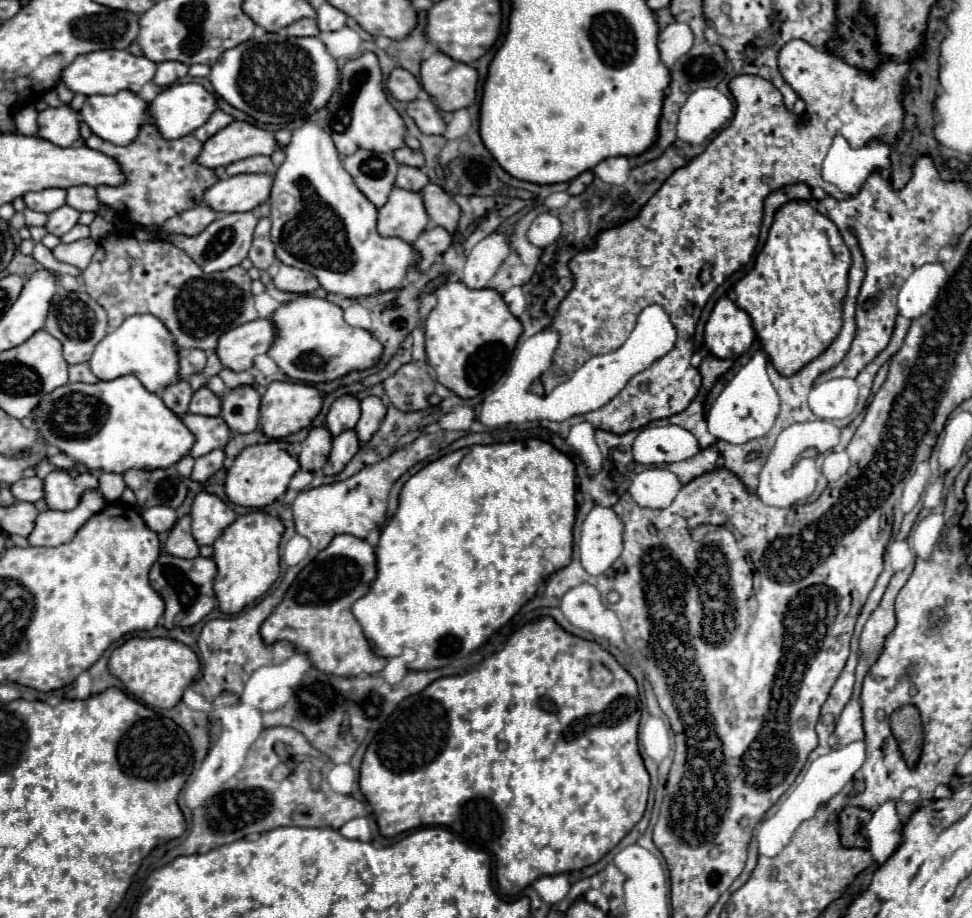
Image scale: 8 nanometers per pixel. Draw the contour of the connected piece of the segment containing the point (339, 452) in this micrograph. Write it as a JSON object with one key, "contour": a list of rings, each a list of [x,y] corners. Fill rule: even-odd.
{"contour":[[[345,431],[333,439],[329,461],[323,467],[323,475],[337,475],[343,471],[343,467],[353,459],[353,455],[359,451],[359,439],[355,431]]]}

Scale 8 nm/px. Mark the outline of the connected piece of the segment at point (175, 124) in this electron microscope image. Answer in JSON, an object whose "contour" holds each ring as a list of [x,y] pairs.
{"contour":[[[179,83],[179,85],[171,85],[171,87],[163,89],[157,95],[157,99],[149,105],[149,115],[151,115],[153,123],[159,127],[163,137],[179,139],[179,137],[185,137],[185,135],[193,133],[195,129],[199,129],[211,117],[211,113],[215,109],[217,109],[217,101],[203,85]]]}

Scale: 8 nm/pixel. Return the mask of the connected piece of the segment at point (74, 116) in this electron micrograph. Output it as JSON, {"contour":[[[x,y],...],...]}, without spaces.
{"contour":[[[63,103],[57,109],[47,107],[39,113],[39,137],[59,147],[71,147],[75,141],[81,139],[79,113],[69,103]]]}

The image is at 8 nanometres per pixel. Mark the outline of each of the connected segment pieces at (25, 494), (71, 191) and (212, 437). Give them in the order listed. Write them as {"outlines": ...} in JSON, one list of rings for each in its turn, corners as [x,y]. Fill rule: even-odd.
{"outlines":[[[[39,477],[19,479],[17,483],[13,483],[11,493],[15,495],[17,501],[29,501],[29,503],[35,503],[35,501],[43,499],[43,495],[45,495],[45,491],[43,491],[43,479],[39,479]]],[[[77,185],[67,189],[67,205],[77,211],[97,211],[101,207],[97,193],[89,185]]],[[[185,413],[183,423],[195,433],[197,443],[191,449],[191,457],[207,455],[213,449],[223,449],[229,443],[231,429],[225,425],[223,417],[205,417],[205,415],[191,415]]]]}

